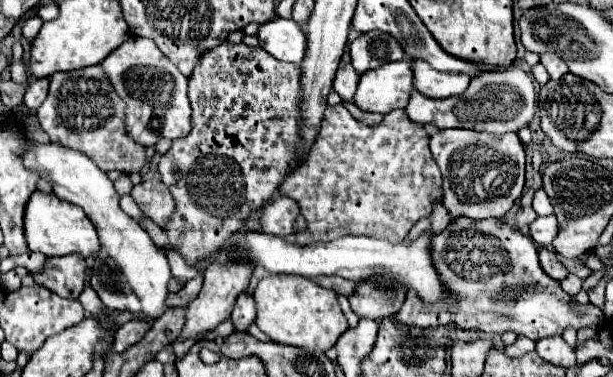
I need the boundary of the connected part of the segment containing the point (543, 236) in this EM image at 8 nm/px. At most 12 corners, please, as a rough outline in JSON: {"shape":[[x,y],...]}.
{"shape":[[555,214],[529,224],[529,236],[539,246],[557,236]]}

